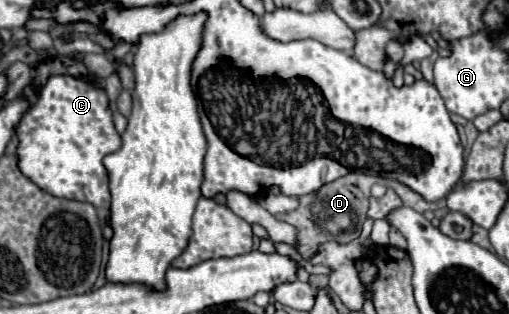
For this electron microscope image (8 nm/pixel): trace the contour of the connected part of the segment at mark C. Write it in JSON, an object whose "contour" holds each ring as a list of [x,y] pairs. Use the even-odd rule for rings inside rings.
{"contour":[[[69,75],[49,77],[47,85],[39,91],[39,99],[17,125],[17,157],[19,169],[43,191],[77,199],[109,209],[109,175],[103,167],[103,157],[121,147],[121,137],[113,127],[109,99],[103,89],[91,85],[89,79],[73,79]]]}

